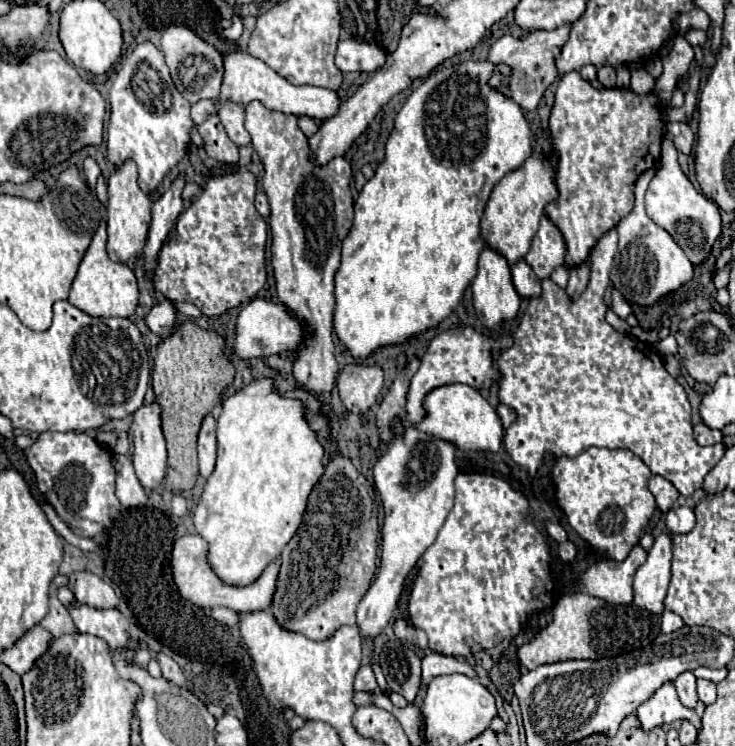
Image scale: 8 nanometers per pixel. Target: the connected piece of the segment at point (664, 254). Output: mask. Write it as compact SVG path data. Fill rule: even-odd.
M649 180L637 182L633 212L617 224L619 252L611 270L611 286L619 290L629 304L637 306L653 306L661 296L679 290L685 282L693 278L693 264L687 260L683 250L675 244L671 234L659 228L645 212L647 184Z

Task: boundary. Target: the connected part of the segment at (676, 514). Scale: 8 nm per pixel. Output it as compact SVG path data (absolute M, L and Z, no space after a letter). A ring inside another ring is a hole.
M679 506L667 512L667 528L671 534L687 534L695 528L695 512L689 506Z

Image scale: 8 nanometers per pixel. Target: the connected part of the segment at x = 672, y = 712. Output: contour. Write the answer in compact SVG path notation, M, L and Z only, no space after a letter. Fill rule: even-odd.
M671 682L663 684L655 692L655 696L651 696L651 700L643 702L637 708L637 716L643 730L671 724L675 720L689 720L697 730L701 730L701 718L693 710L683 708L683 704L679 702L677 690Z

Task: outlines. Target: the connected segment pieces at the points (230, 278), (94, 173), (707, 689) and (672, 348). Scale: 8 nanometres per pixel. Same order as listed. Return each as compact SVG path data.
M233 172L225 176L211 178L201 194L185 214L179 216L175 226L175 236L163 244L159 252L159 268L155 270L155 288L173 302L191 302L205 316L219 316L225 310L249 304L257 292L267 282L265 270L265 244L267 244L267 224L257 210L253 208L257 178L251 172Z
M87 158L83 162L83 180L87 184L87 188L93 192L95 190L95 182L97 182L97 176L99 176L99 166L93 158Z
M697 680L697 694L699 694L699 700L703 704L713 704L715 698L717 698L717 692L715 692L715 684L711 680Z
M669 334L665 340L659 340L659 344L657 344L657 352L659 352L661 356L677 354L677 342L675 342L675 338Z

